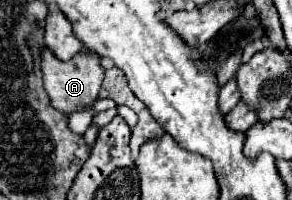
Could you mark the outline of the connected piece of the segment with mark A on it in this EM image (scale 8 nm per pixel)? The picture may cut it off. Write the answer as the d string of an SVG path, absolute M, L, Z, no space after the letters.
M42 49L42 79L46 93L50 97L50 103L64 113L74 113L78 109L90 109L98 97L102 79L104 79L104 67L100 65L100 57L96 53L78 53L70 61L60 61L54 57L50 49Z

